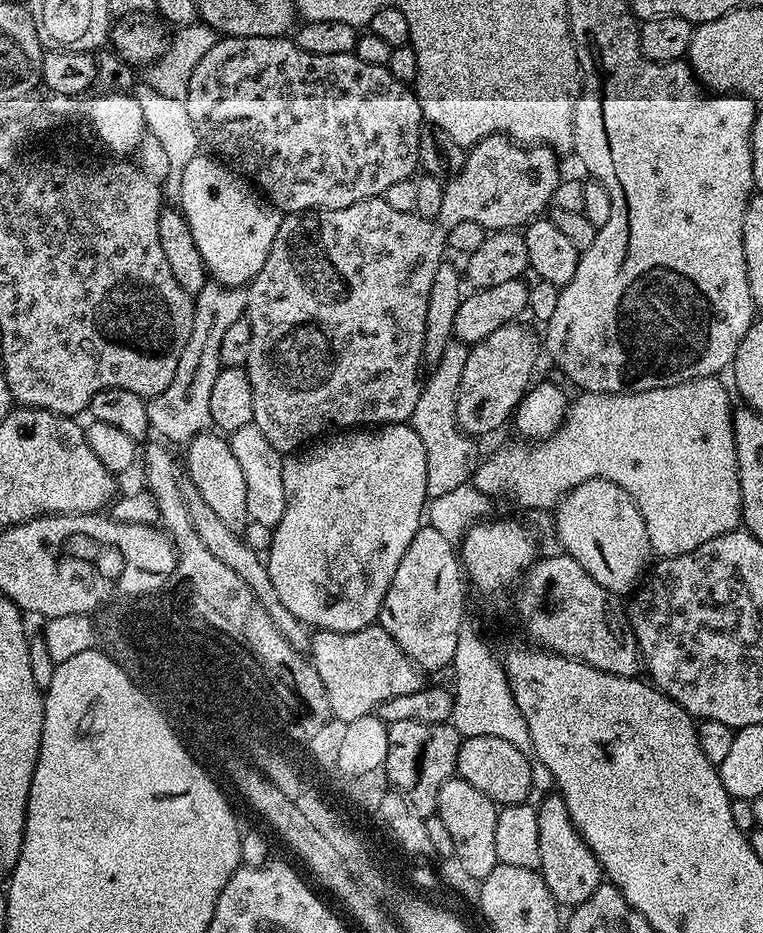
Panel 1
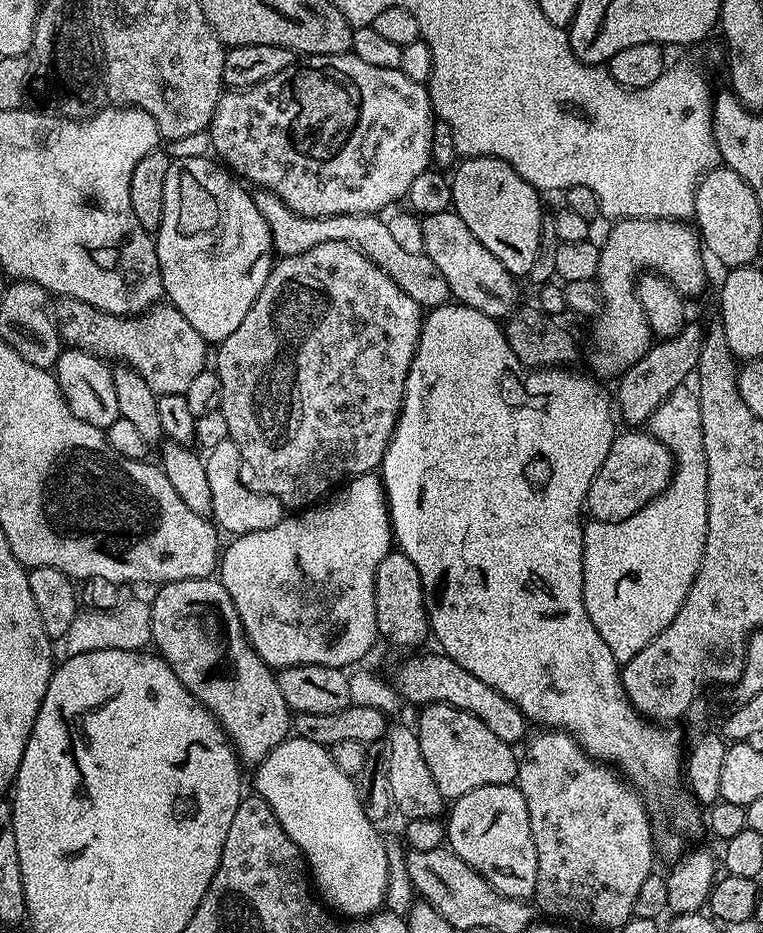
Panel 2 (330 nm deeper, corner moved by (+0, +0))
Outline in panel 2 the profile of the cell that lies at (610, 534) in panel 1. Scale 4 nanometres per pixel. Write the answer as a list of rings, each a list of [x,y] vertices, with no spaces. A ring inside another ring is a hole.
[[[628,430],[632,432],[624,432],[615,437],[610,446],[610,454],[606,454],[606,462],[602,462],[602,466],[597,470],[596,477],[592,480],[592,484],[588,487],[588,499],[586,501],[587,511],[593,512],[600,522],[615,522],[617,520],[625,520],[630,518],[638,510],[642,510],[650,503],[653,498],[659,496],[674,475],[674,457],[672,452],[663,442],[656,439],[655,436],[647,431]]]

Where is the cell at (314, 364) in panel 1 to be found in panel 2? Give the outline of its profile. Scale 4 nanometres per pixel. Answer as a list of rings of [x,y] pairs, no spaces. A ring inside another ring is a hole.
[[[331,240],[305,252],[277,259],[273,263],[268,281],[250,306],[249,313],[242,319],[242,324],[218,344],[220,353],[217,356],[215,353],[214,356],[214,371],[222,382],[222,398],[218,410],[226,418],[228,439],[238,446],[241,461],[246,465],[247,471],[249,468],[260,479],[259,487],[278,496],[285,509],[303,510],[315,505],[318,498],[331,493],[345,478],[375,473],[384,460],[384,451],[388,449],[388,441],[392,439],[392,431],[396,428],[396,419],[400,417],[404,386],[410,362],[416,353],[416,343],[420,340],[421,327],[420,304],[414,302],[410,294],[402,291],[371,258],[353,244]]]

